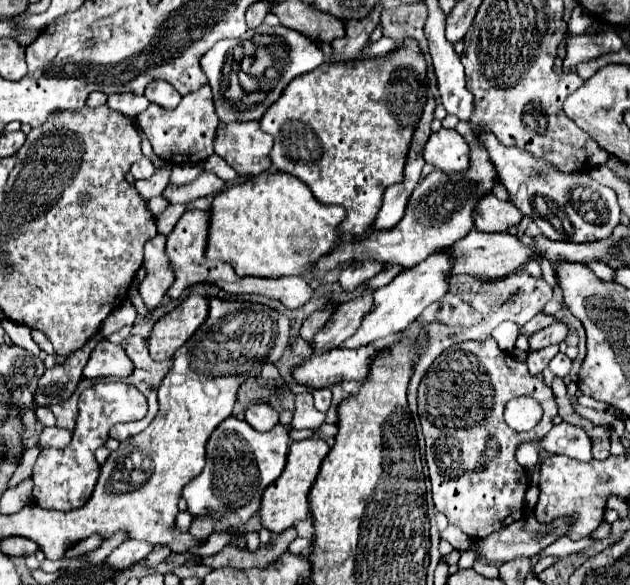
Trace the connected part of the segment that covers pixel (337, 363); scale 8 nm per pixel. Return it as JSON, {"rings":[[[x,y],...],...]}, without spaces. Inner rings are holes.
{"rings":[[[364,345],[358,349],[342,349],[334,347],[320,355],[312,355],[310,359],[302,361],[292,369],[292,381],[306,387],[332,387],[340,381],[358,381],[362,383],[368,365],[374,353],[386,347]]]}

